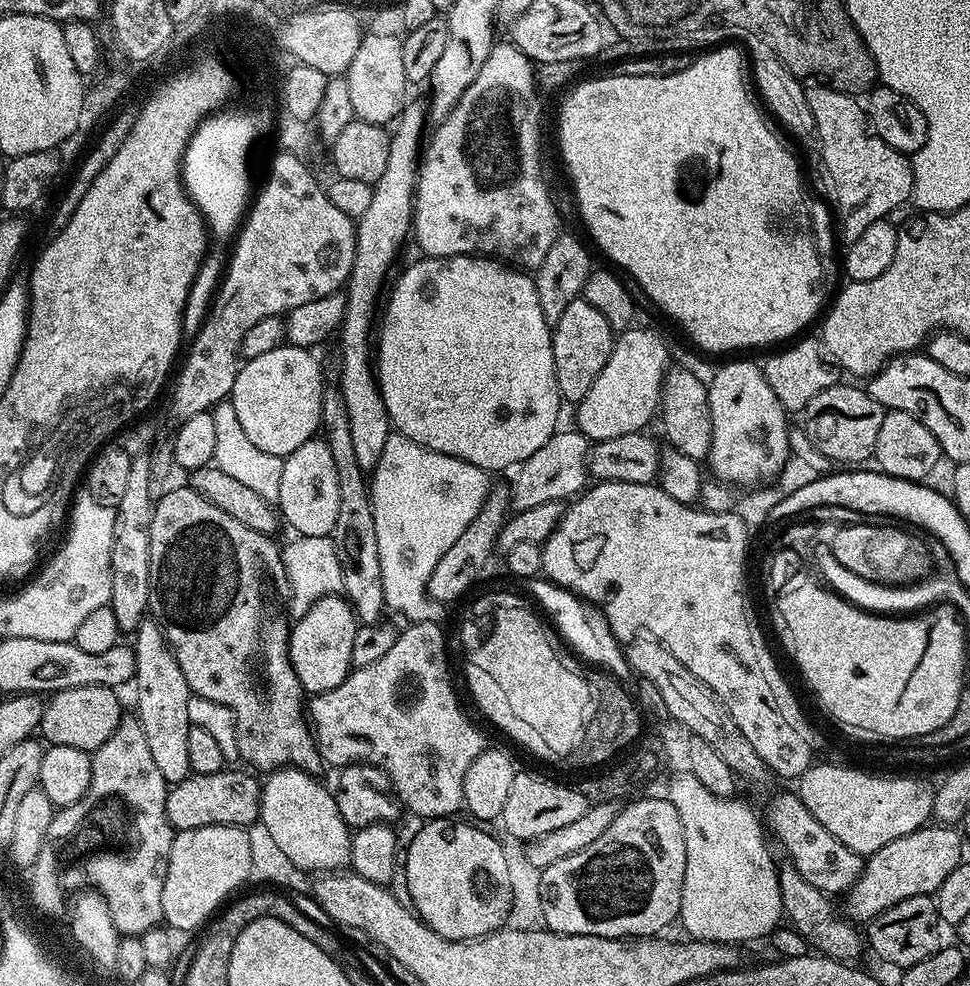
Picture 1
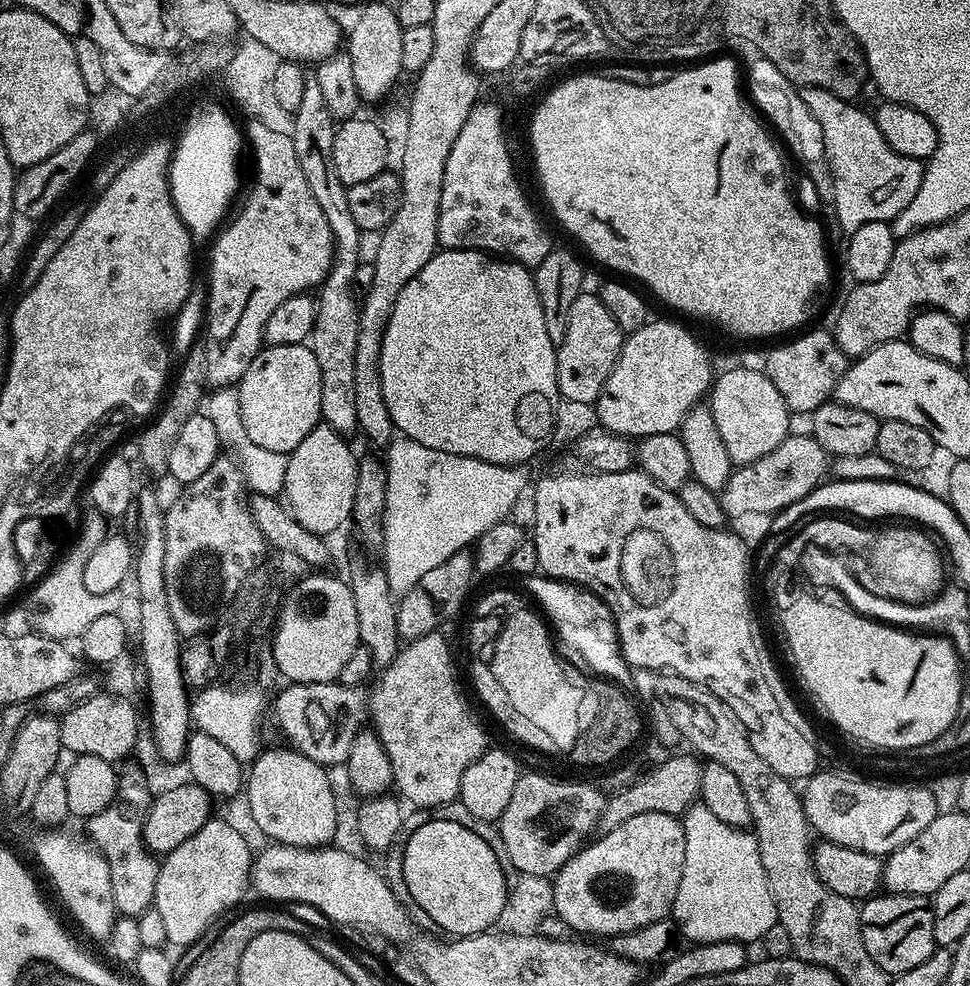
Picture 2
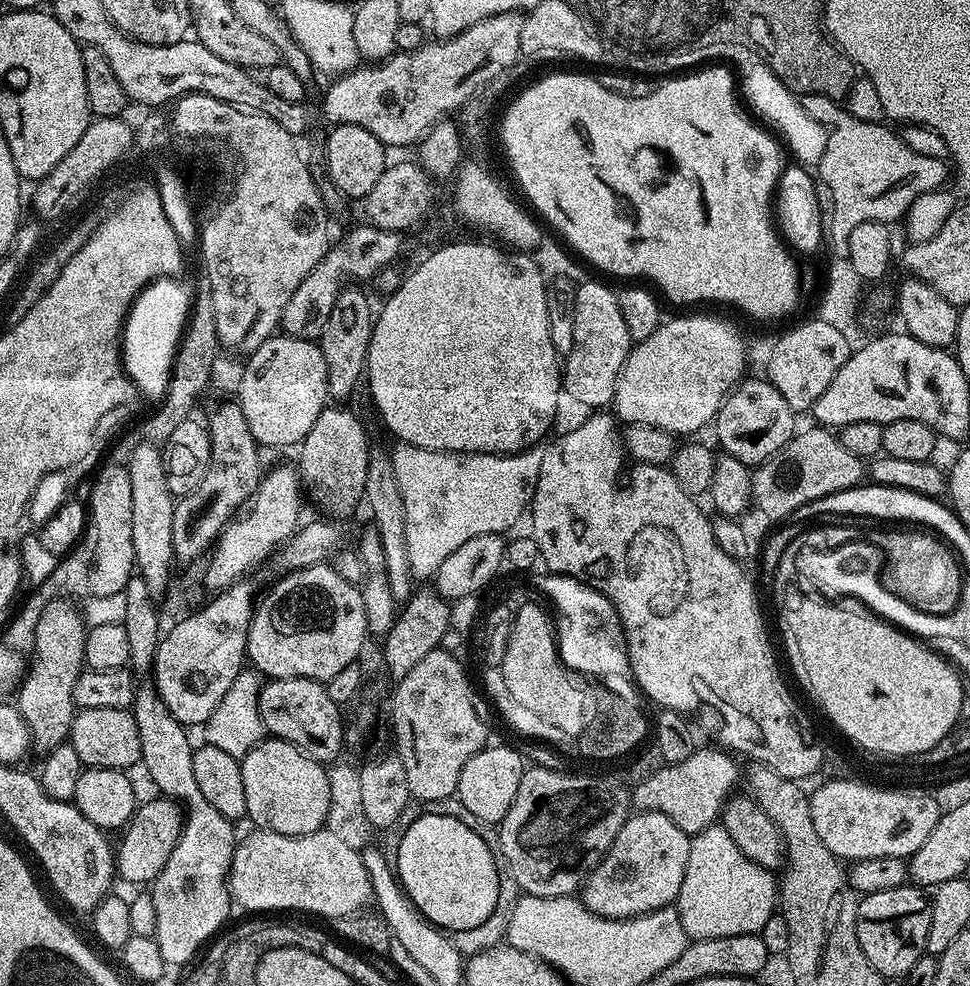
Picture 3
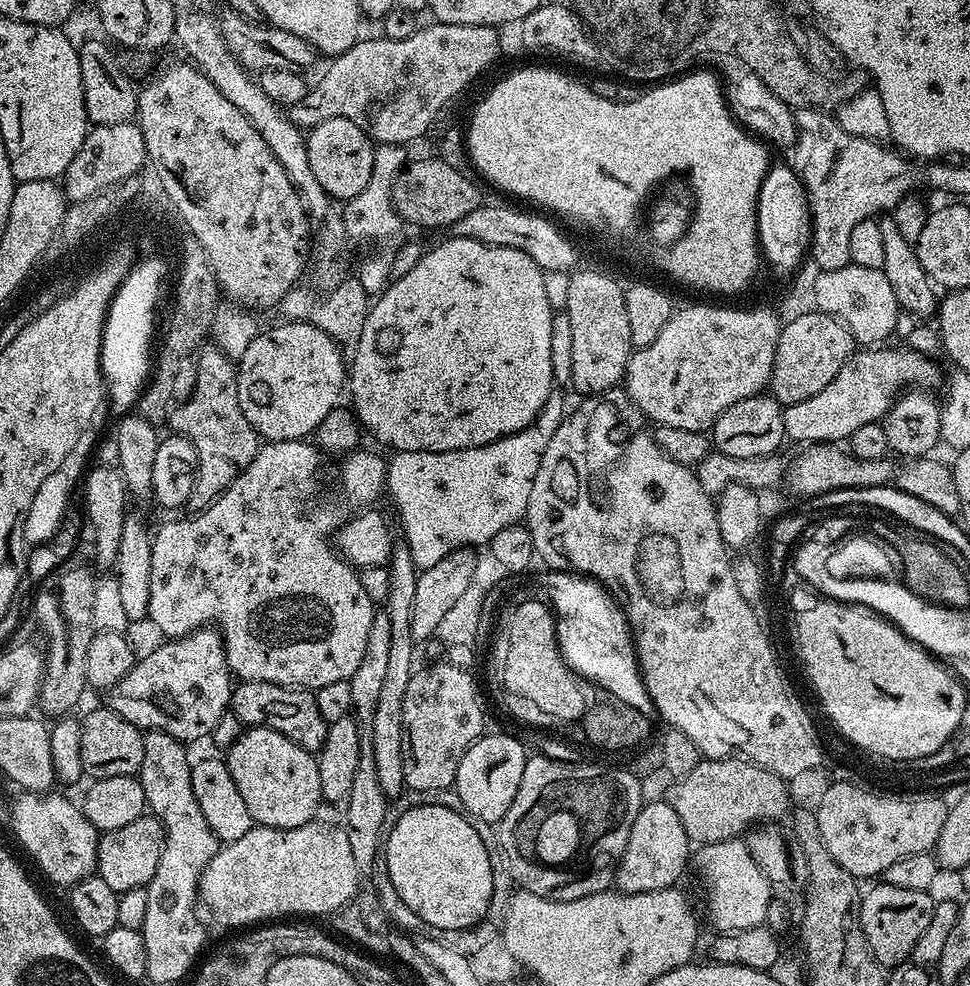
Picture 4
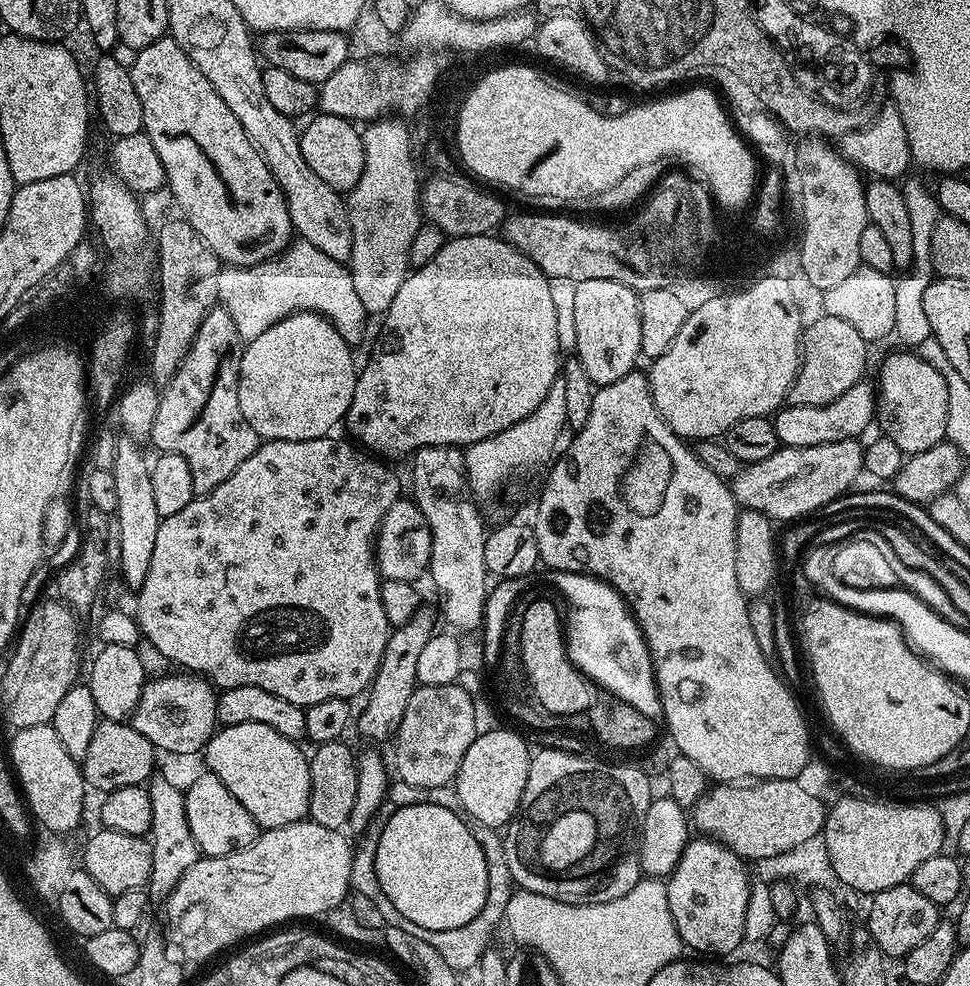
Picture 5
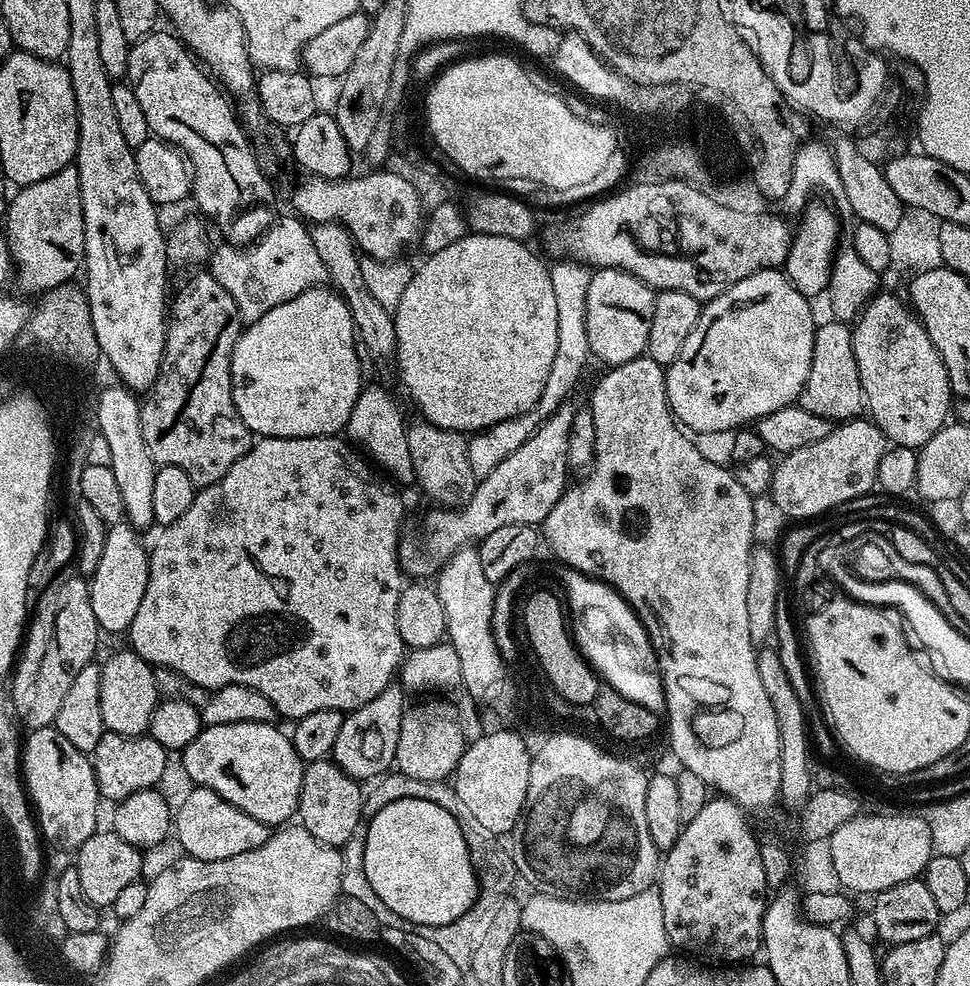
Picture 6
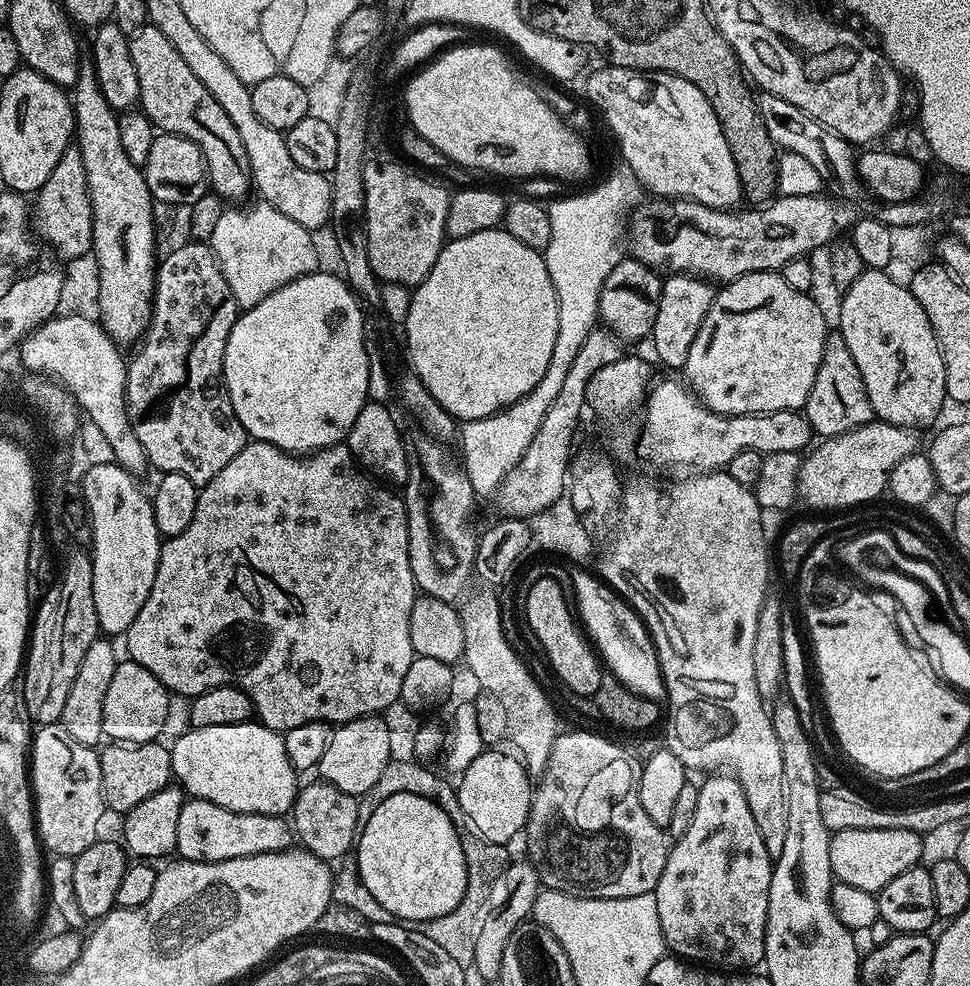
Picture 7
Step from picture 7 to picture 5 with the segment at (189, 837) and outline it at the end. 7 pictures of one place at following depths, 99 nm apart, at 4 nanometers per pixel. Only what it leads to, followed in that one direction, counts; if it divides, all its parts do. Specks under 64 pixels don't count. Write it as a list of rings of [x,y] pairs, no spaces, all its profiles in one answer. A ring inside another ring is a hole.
[[[201,771],[201,776],[192,780],[192,785],[184,792],[186,816],[190,822],[190,832],[194,834],[196,845],[200,847],[204,856],[225,856],[234,854],[256,841],[262,829],[256,819],[226,790],[226,782],[218,778],[213,772]]]

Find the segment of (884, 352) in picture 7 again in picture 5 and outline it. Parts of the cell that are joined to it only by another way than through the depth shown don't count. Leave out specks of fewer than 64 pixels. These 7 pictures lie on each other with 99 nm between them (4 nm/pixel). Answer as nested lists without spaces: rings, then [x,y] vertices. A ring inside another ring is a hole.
[[[899,350],[892,352],[880,364],[880,388],[878,384],[878,428],[879,431],[904,452],[905,457],[922,454],[931,447],[938,446],[946,440],[947,426],[947,384],[942,376],[930,364],[924,361],[915,351]]]

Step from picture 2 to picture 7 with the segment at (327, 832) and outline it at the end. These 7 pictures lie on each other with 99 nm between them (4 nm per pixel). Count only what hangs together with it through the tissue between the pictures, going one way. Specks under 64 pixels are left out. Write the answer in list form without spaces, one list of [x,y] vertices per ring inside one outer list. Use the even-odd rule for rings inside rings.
[[[259,722],[234,726],[189,727],[187,731],[170,744],[170,751],[172,775],[189,797],[209,800],[226,810],[242,814],[287,817],[291,813],[298,791],[298,783],[296,784],[298,773],[290,758],[286,758],[286,746],[281,733],[270,730]]]

